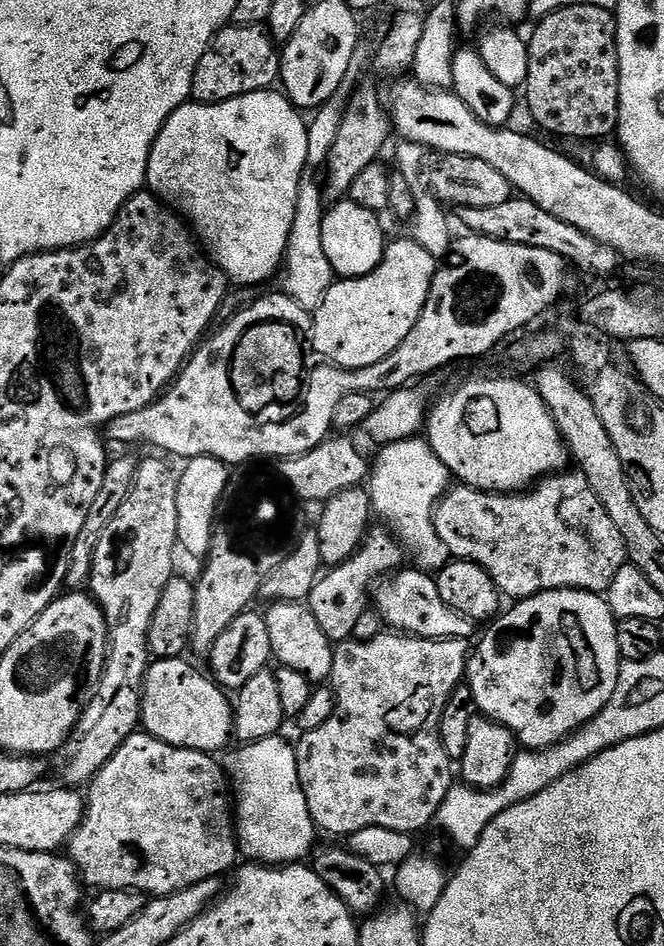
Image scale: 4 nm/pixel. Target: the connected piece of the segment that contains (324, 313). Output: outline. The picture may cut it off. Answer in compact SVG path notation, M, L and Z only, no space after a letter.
M411 238L396 240L387 245L382 262L370 274L359 276L353 280L337 279L322 298L322 306L318 306L314 319L310 324L310 348L317 352L327 363L337 368L365 368L374 366L374 362L382 362L386 354L398 350L402 338L414 330L422 310L426 306L426 298L430 294L430 286L436 277L437 257Z

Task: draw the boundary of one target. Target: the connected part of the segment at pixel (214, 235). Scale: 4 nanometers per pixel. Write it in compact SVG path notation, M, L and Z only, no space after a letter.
M280 90L255 92L238 98L230 98L221 104L198 104L189 102L182 105L162 126L158 138L152 144L150 158L148 159L147 191L151 192L157 200L175 210L190 225L197 241L202 245L207 257L212 263L223 270L233 285L241 284L244 288L252 288L255 284L264 284L272 275L281 271L288 255L288 239L294 226L294 210L298 202L298 186L301 178L306 175L307 164L307 134L308 124L300 116L301 109L292 105L292 101Z

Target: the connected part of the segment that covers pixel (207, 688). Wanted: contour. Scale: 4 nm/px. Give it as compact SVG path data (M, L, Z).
M184 658L153 659L149 663L144 693L140 695L140 723L143 731L170 746L209 754L223 753L229 747L228 739L231 741L234 736L233 701L211 675L203 676L186 661Z

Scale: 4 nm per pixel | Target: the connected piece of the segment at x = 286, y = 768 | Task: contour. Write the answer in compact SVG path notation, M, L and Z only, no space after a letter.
M277 734L258 742L240 744L236 749L233 747L222 760L234 797L234 823L239 851L243 855L245 852L249 861L269 866L307 861L317 847L318 829L312 820L310 806L306 806L306 794L302 794L302 786L296 777L296 746L291 739L283 740L282 737Z

